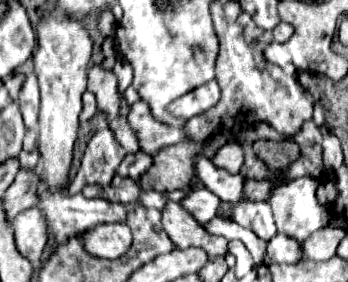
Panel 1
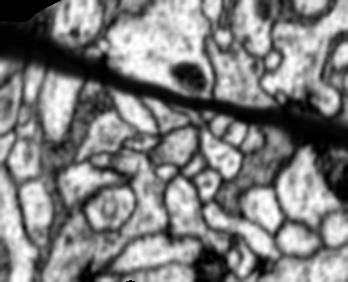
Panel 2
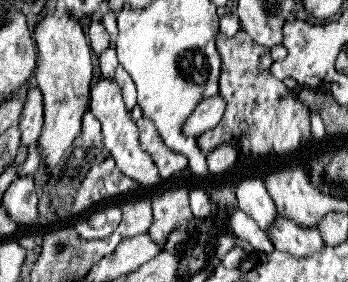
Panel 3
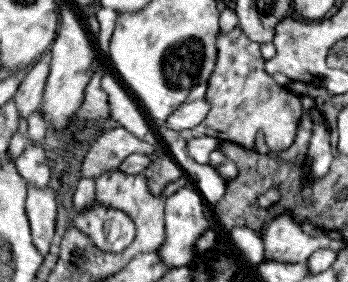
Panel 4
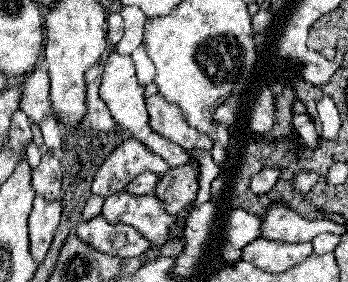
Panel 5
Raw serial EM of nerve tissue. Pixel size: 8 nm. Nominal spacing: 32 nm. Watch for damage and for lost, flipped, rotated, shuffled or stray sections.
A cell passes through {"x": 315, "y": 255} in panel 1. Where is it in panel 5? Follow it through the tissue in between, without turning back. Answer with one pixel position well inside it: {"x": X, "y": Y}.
{"x": 326, "y": 243}

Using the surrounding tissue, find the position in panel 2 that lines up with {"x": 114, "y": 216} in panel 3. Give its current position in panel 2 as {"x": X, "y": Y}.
{"x": 127, "y": 202}

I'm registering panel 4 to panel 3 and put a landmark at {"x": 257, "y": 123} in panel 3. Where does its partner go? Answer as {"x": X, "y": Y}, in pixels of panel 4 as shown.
{"x": 242, "y": 119}

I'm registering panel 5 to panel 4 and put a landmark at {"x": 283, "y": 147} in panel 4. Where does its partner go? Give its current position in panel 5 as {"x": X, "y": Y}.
{"x": 265, "y": 129}

